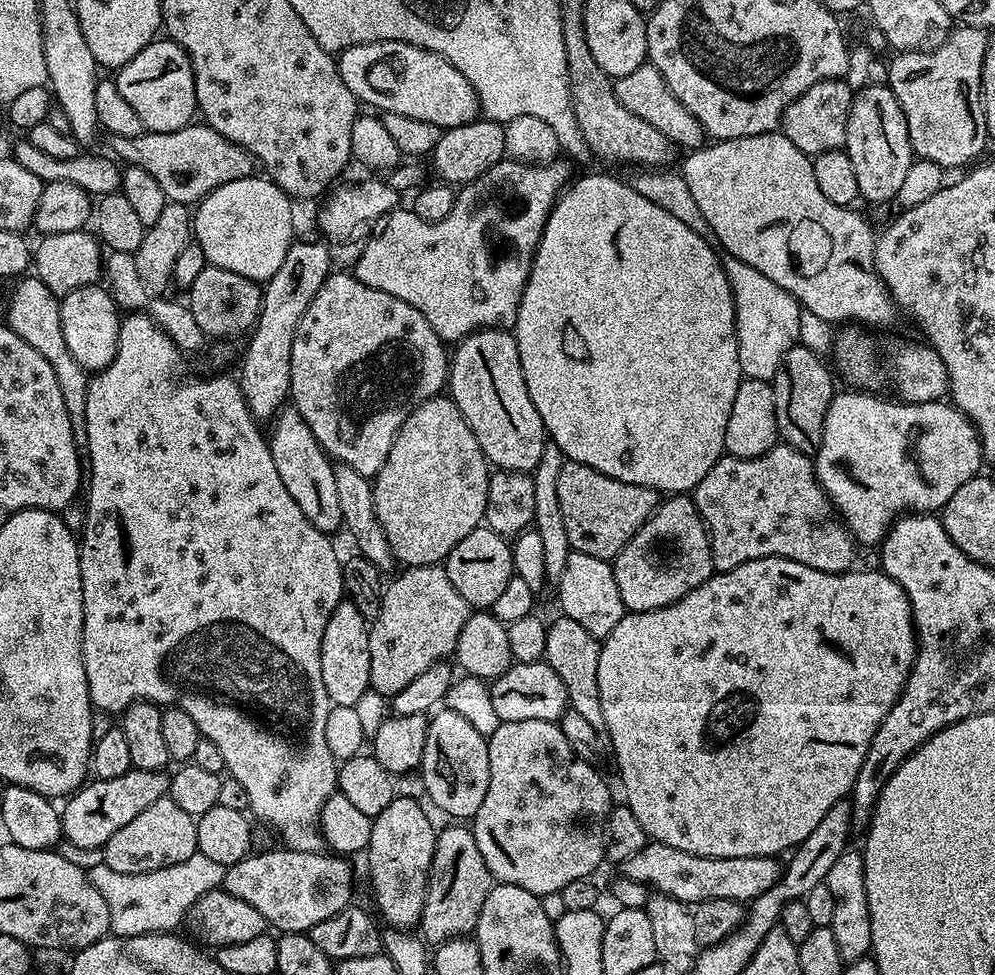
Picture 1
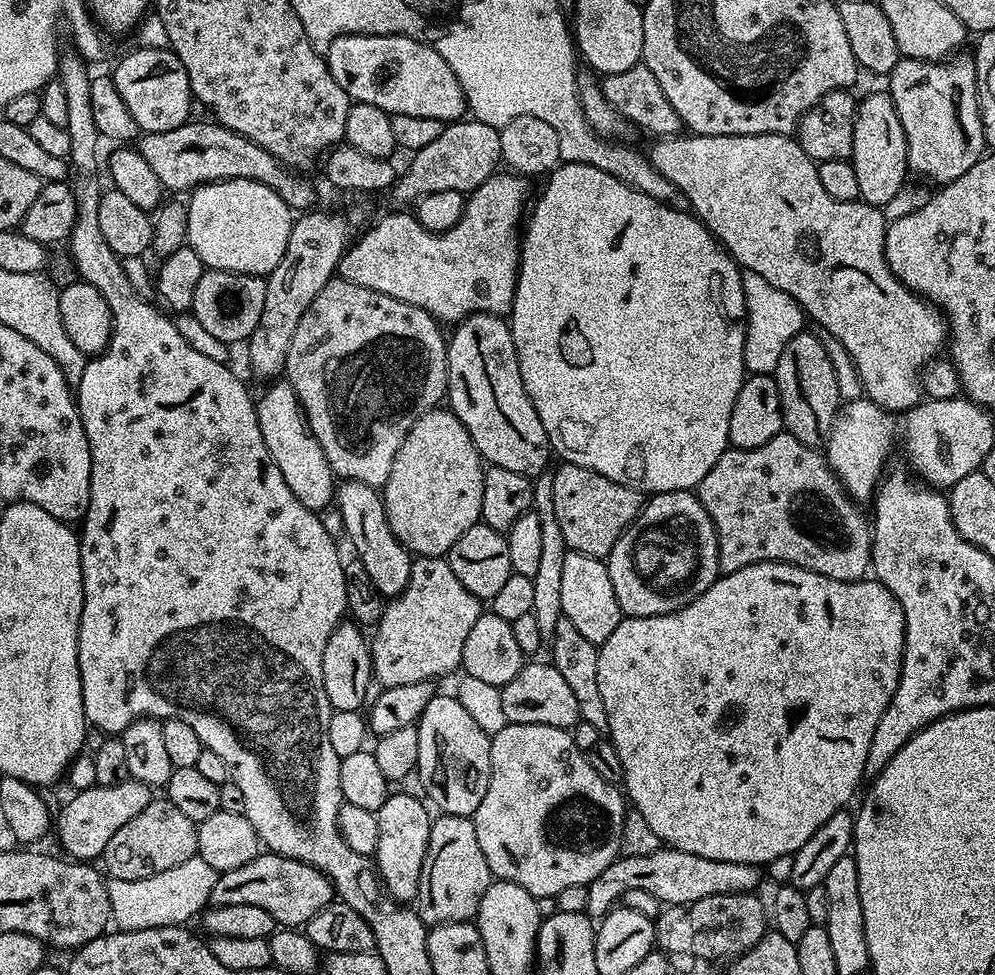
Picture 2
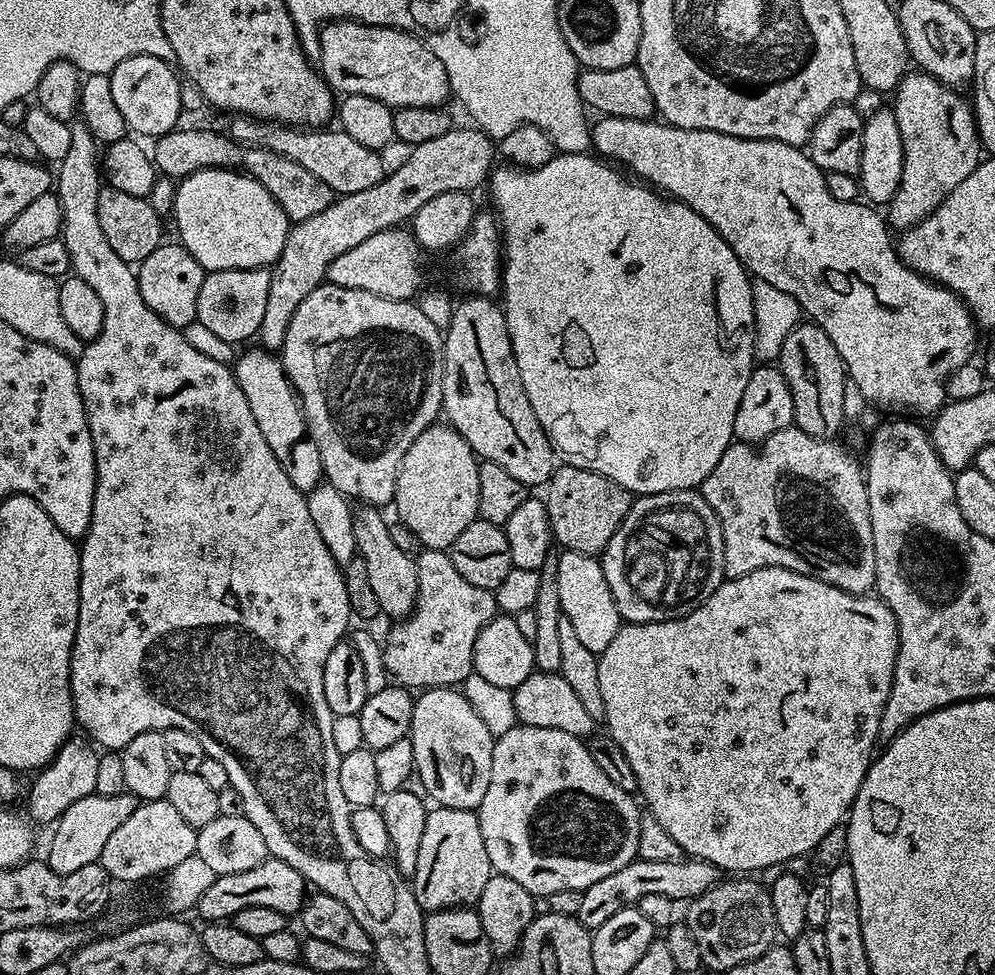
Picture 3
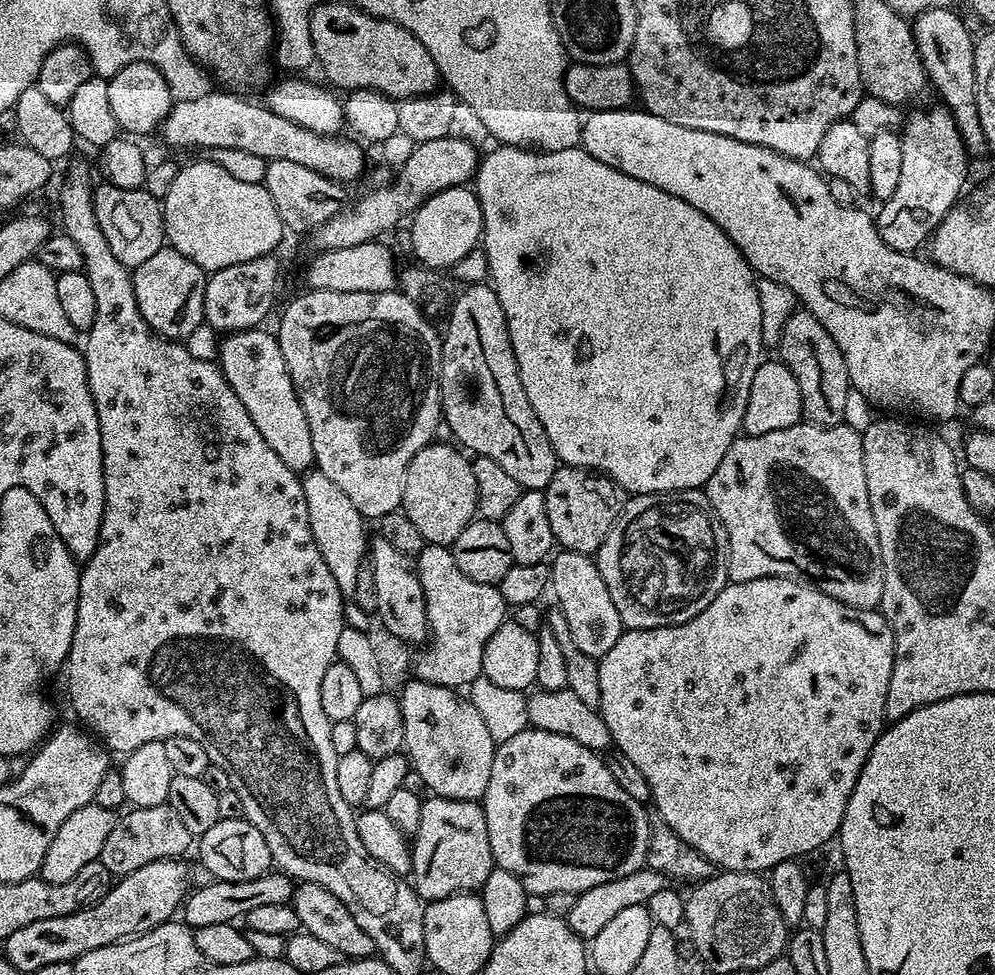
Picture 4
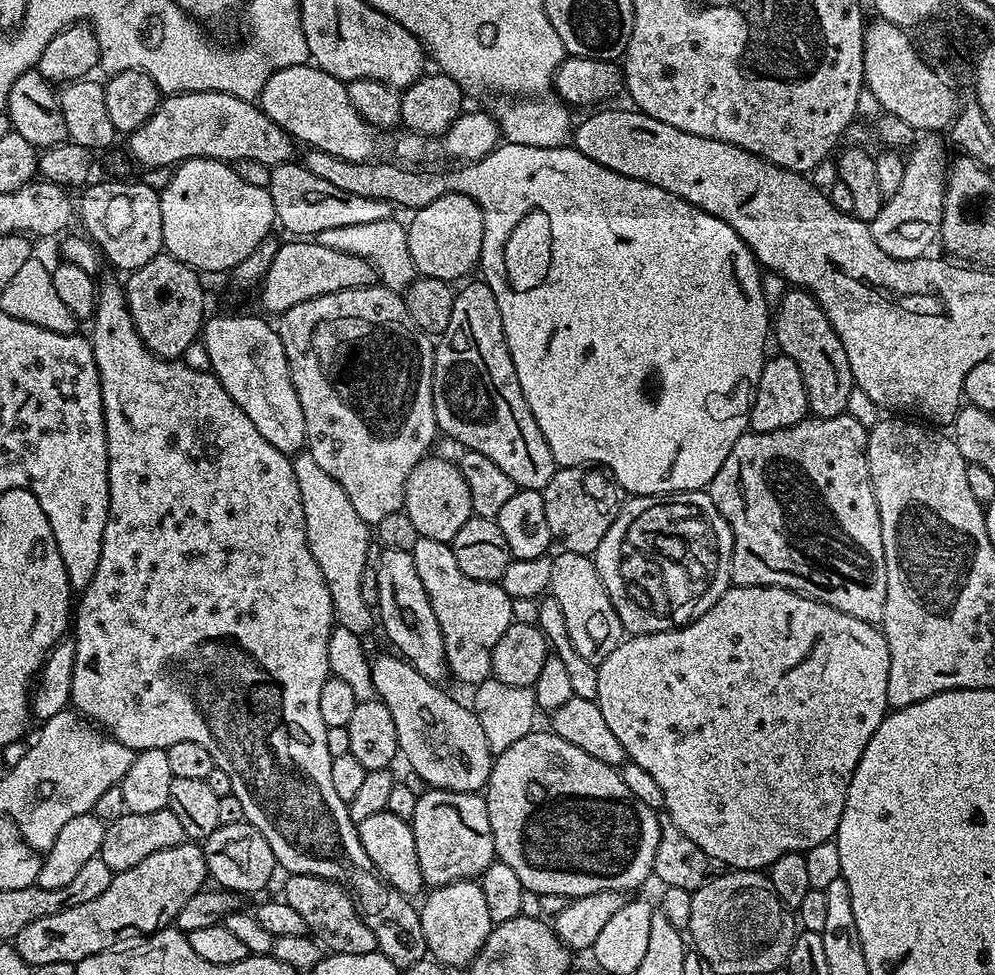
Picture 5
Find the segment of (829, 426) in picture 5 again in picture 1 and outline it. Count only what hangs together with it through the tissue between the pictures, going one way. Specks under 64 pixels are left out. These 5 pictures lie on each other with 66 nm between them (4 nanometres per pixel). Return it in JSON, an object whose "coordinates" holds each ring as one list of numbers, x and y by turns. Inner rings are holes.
{"coordinates":[[777,442,766,454,754,458,721,456,717,464,710,466,706,478,698,482,694,499,708,532,710,558,716,572,729,572,734,570,734,566,771,556,802,562,802,566,823,572,846,572,853,567,857,545,818,482,813,457,794,450,788,444]]}

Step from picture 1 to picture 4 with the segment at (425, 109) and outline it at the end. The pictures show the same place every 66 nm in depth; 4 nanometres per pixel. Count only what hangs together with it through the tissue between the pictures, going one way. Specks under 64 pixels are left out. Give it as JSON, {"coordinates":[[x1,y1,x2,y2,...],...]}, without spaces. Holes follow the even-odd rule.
{"coordinates":[[350,2,317,3,310,18,310,38,315,63,328,75,327,83,337,89,369,88,397,102,437,91,440,72,426,46,410,30,377,16,367,16]]}

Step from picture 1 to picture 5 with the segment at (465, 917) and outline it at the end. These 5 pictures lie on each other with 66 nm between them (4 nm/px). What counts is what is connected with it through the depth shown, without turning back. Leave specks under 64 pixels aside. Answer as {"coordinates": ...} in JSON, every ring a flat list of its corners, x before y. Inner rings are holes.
{"coordinates":[[429,787,428,792,417,796,410,823,414,846,418,846,418,866,429,889,459,880,475,881,497,859,488,801,480,792]]}

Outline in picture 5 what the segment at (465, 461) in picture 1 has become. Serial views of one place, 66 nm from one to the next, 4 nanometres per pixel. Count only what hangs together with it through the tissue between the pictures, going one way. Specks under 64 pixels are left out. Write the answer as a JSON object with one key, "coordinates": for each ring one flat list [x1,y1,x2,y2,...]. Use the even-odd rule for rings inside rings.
{"coordinates":[[435,454,420,460,418,466,410,470,410,478,406,482,404,491,403,511,408,513,410,522,414,522,414,530,418,530,420,537,434,538,443,544,451,542,454,534,458,534,458,530,462,530,462,526,466,526,468,519,473,516,470,486,466,486,466,478,462,478,459,463,452,461,451,464,450,461,443,460,442,457,435,456]]}

